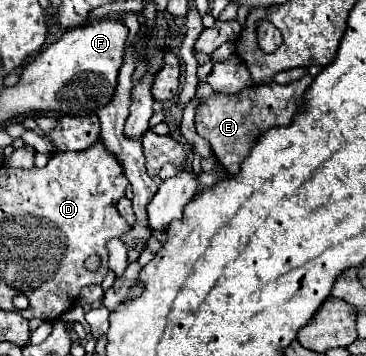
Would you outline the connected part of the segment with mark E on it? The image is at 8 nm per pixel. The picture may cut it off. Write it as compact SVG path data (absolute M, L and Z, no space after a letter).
M304 76L286 86L270 82L262 86L248 86L240 94L212 94L196 110L196 130L202 138L210 142L212 152L224 166L224 170L230 176L236 176L240 164L248 158L250 150L266 130L276 126L288 126L292 124L292 118L302 112L304 94L310 88L312 80L312 76Z

